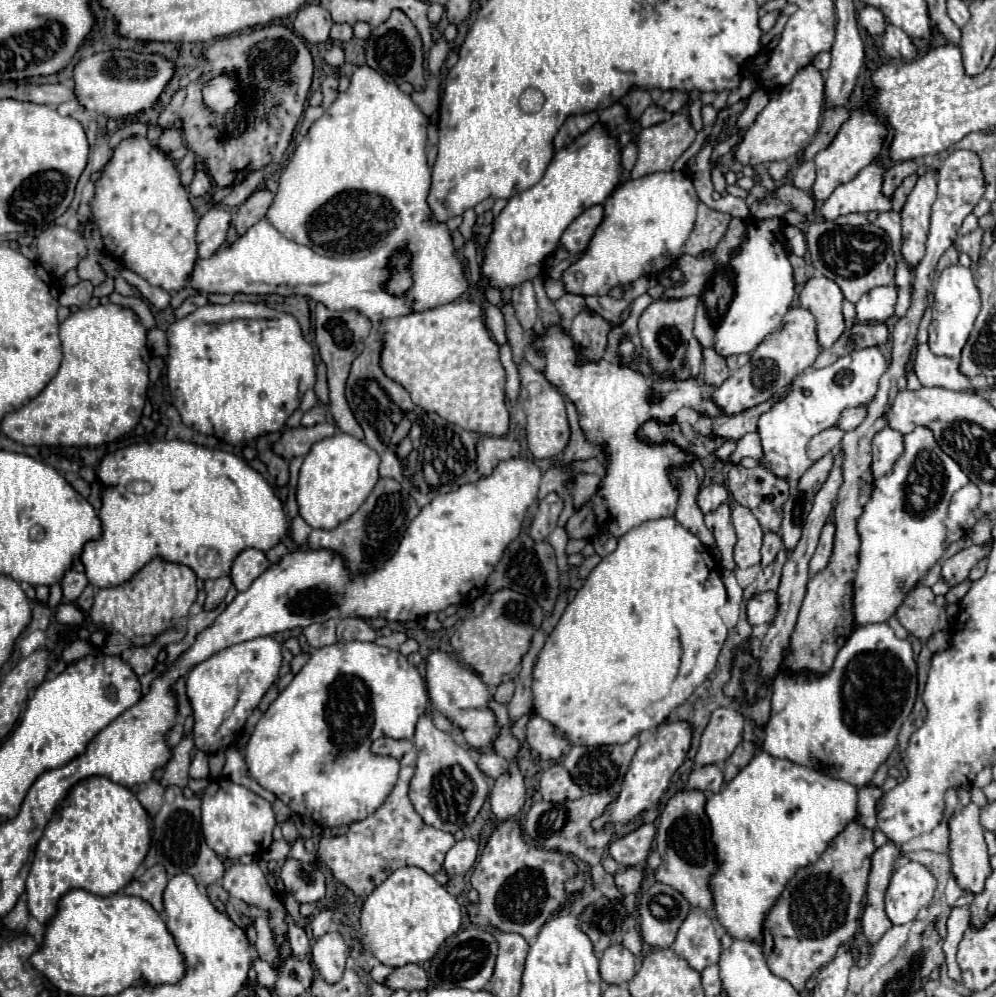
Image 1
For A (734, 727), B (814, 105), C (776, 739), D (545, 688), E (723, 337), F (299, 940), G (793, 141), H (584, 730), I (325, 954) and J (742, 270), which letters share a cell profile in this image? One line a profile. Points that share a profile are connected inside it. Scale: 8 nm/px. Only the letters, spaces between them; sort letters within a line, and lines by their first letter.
A
B G
C
D H
E J
F
I

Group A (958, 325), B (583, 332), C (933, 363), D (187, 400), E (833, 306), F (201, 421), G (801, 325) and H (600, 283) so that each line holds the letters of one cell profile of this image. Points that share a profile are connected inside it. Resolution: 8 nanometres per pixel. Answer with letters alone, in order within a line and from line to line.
A
B
C
D F
E
G
H

